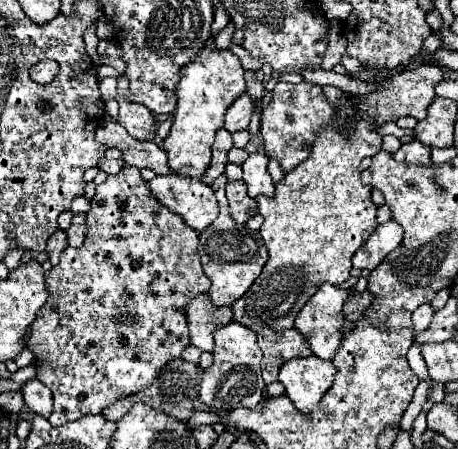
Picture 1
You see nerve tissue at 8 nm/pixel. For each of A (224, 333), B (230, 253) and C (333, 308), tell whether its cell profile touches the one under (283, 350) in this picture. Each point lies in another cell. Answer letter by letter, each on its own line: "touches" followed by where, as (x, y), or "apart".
A: touches (261, 359)
B: apart
C: touches (304, 338)

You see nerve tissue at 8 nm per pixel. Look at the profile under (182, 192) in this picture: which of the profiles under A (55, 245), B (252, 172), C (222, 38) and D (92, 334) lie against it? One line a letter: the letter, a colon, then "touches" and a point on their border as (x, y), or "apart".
A: apart
B: apart
C: apart
D: touches (171, 210)

